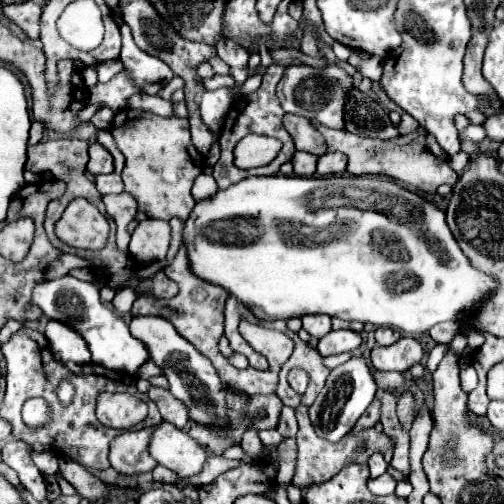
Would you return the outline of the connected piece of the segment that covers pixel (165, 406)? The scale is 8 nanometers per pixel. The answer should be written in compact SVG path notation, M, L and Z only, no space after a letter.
M150 387L148 397L158 405L158 411L162 415L164 421L176 425L178 429L184 429L188 423L188 411L184 407L184 403L176 401L176 397L162 387Z

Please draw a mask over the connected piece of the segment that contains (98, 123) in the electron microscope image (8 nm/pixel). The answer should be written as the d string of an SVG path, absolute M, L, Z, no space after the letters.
M103 106L90 121L99 129L107 129L112 125L114 115L110 108Z

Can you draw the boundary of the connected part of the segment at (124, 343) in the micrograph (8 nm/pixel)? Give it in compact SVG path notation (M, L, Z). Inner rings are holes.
M66 275L62 279L52 279L40 283L34 289L32 303L38 305L44 311L44 315L48 315L48 319L68 323L68 327L72 327L88 343L88 351L92 353L92 363L96 365L134 375L138 367L148 359L148 351L144 343L140 343L130 335L128 323L124 321L122 315L118 315L112 307L102 303L100 293L92 283L80 281L72 275Z

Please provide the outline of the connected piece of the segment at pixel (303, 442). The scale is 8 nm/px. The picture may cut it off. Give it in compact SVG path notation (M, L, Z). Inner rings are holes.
M300 405L295 409L295 413L299 427L296 434L298 463L296 463L296 475L292 479L292 485L300 487L300 489L306 489L310 485L324 483L324 481L332 479L348 463L366 463L374 451L382 451L384 453L384 433L376 433L374 429L368 429L368 431L364 431L360 435L360 439L352 437L352 435L346 435L338 443L328 443L326 439L320 439L314 433L314 426L309 418L308 407Z

